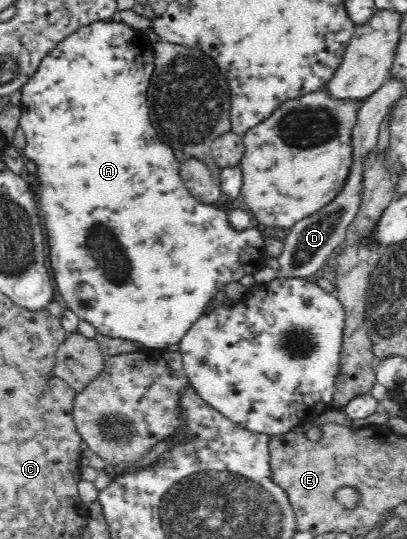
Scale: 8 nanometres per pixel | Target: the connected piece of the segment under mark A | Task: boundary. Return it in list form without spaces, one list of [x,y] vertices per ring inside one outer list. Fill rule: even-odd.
[[[95,21],[80,27],[75,33],[61,41],[40,62],[36,74],[21,88],[20,126],[25,134],[26,144],[22,154],[32,167],[39,184],[38,196],[43,221],[47,230],[50,246],[49,258],[53,268],[53,278],[57,280],[59,294],[65,300],[67,308],[80,320],[95,326],[98,335],[111,338],[124,338],[143,343],[145,347],[164,350],[167,346],[178,344],[186,330],[205,312],[205,306],[213,296],[221,292],[230,282],[238,281],[245,274],[255,274],[262,268],[265,243],[261,233],[255,229],[234,229],[228,221],[228,212],[220,210],[216,204],[200,203],[185,188],[179,174],[180,162],[174,157],[173,148],[160,141],[155,127],[149,120],[147,90],[153,76],[153,43],[145,31],[137,30],[125,23],[114,21]],[[81,288],[93,292],[93,300],[85,300]]]

